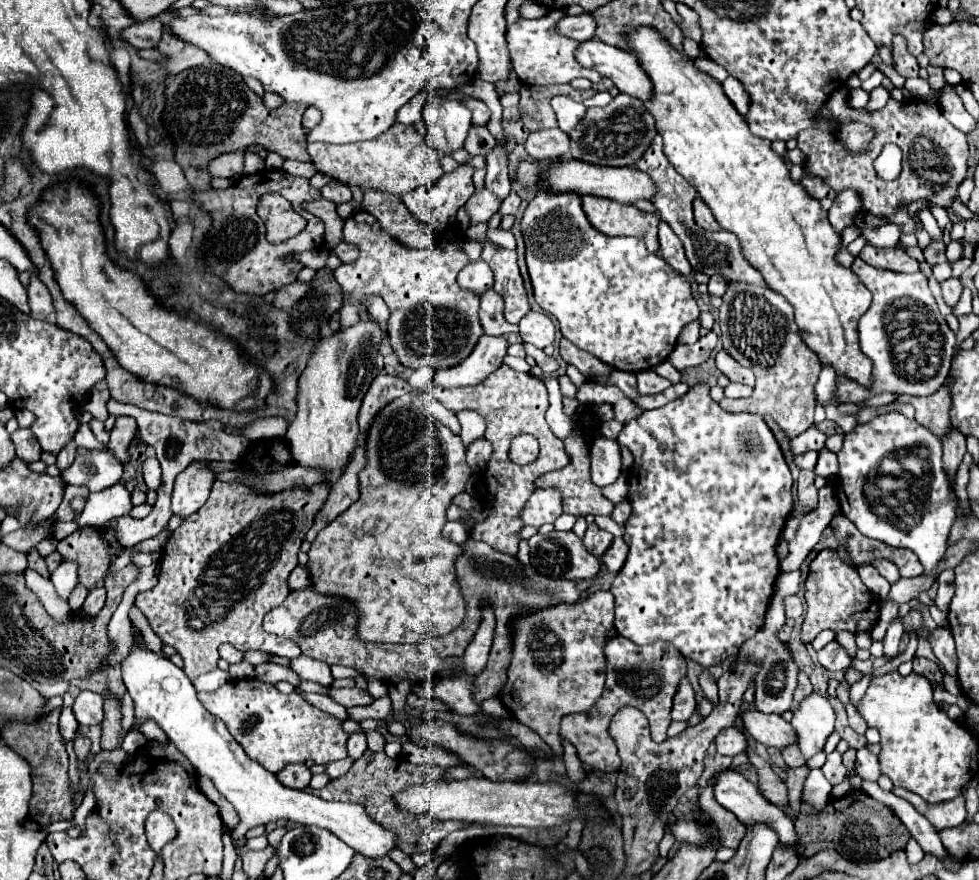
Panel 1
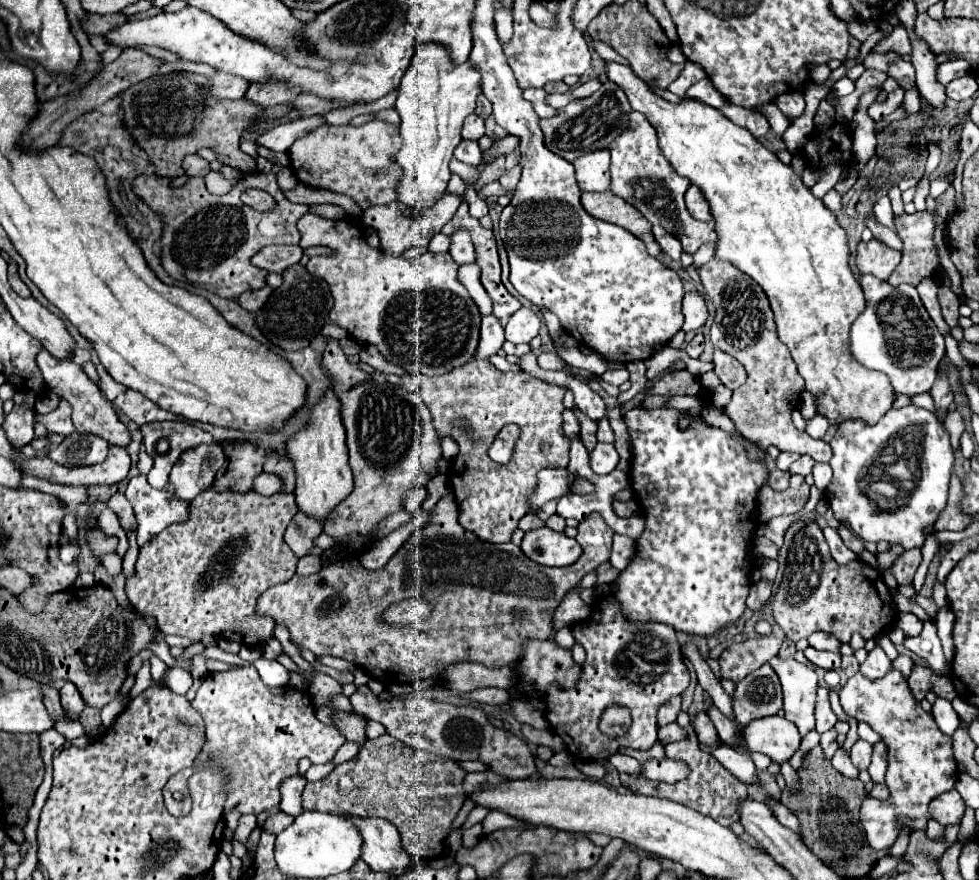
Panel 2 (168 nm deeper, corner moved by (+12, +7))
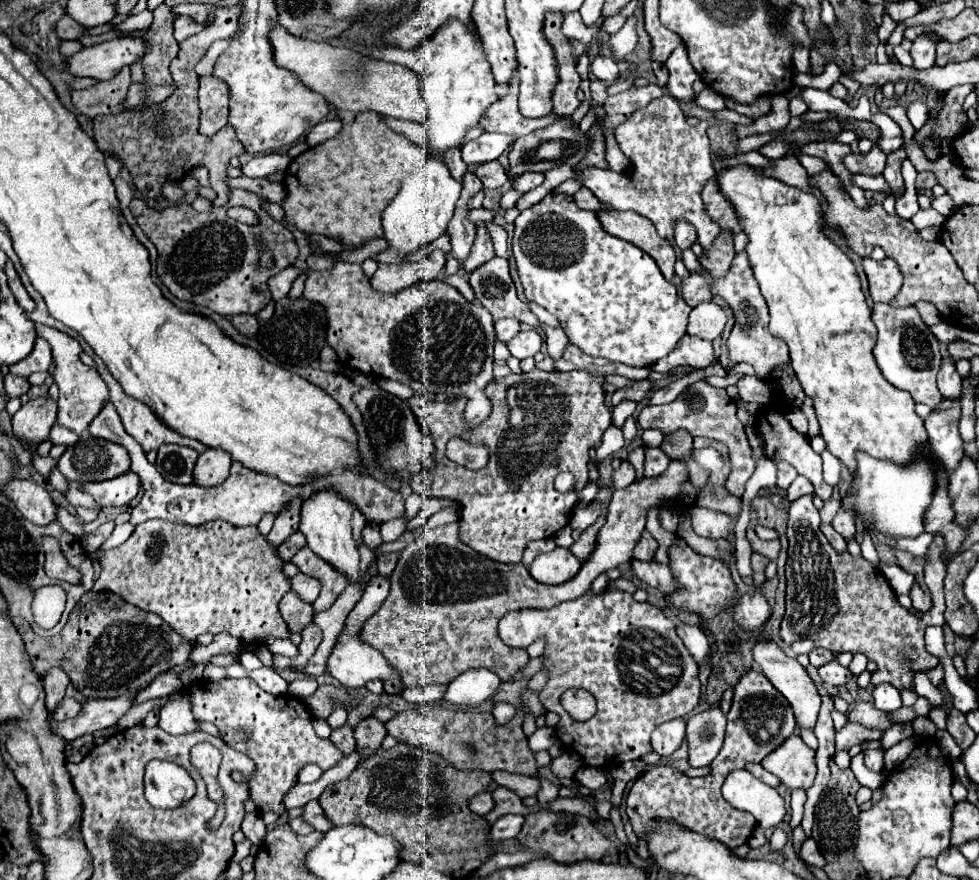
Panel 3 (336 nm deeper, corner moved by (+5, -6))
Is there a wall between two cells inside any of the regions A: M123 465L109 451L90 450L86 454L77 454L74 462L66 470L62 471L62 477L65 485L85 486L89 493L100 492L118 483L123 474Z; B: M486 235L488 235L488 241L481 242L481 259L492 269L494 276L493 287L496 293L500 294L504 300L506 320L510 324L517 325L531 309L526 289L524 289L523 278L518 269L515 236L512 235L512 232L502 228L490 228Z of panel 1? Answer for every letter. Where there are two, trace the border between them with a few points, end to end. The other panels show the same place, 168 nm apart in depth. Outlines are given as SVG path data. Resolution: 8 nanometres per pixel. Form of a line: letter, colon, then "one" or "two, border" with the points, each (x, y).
A: one
B: two, border (488, 241), (491, 240), (498, 246), (514, 251)

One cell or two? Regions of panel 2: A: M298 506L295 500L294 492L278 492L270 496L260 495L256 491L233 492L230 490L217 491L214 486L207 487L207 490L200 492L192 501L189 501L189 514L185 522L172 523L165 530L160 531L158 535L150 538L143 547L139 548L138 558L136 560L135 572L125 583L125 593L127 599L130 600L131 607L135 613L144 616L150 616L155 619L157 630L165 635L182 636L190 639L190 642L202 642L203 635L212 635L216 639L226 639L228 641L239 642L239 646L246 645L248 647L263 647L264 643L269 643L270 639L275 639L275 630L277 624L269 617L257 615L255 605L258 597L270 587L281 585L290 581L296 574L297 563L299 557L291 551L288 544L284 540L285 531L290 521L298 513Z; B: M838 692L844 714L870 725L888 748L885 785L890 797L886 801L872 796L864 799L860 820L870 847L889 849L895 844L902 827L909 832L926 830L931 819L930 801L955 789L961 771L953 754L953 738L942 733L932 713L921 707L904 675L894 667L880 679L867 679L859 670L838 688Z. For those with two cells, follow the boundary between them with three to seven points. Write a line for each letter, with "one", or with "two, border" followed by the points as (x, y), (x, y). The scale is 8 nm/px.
A: one
B: one

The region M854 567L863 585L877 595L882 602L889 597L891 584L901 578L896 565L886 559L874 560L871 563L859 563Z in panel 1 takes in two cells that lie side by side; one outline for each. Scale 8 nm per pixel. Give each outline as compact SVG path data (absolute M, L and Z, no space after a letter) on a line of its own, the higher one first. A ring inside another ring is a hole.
M878 559L871 562L871 564L890 584L894 584L894 582L901 578L898 568L890 560Z
M859 563L854 567L867 590L877 595L880 601L887 600L891 589L890 582L887 582L886 578L883 578L871 563Z

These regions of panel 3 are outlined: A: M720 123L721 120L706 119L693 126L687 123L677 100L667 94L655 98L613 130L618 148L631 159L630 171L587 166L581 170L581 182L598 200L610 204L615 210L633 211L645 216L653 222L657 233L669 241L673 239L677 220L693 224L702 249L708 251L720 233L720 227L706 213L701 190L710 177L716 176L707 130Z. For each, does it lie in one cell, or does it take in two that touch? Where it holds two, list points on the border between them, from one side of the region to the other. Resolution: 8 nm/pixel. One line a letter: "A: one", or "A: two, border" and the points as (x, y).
A: one

